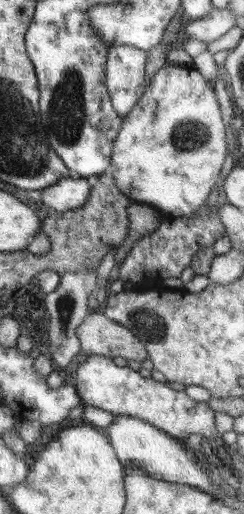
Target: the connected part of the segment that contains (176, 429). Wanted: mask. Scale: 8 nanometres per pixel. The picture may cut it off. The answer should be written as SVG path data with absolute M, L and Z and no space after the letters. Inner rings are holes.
M103 355L87 356L86 361L79 363L76 369L76 385L74 388L82 396L85 405L92 405L96 409L104 409L114 416L129 415L139 417L171 435L188 442L190 434L200 434L204 437L221 436L217 431L216 411L207 403L198 402L186 395L184 390L174 390L168 383L160 383L153 378L146 379L138 371L128 366L118 366L112 358Z

